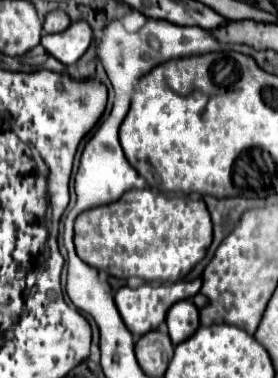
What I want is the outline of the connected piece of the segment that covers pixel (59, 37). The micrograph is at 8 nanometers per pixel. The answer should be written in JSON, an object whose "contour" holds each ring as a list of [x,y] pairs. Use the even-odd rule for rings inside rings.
{"contour":[[[72,22],[68,30],[60,34],[44,34],[40,44],[60,62],[66,66],[76,64],[84,50],[90,48],[92,42],[92,28],[86,22]]]}

